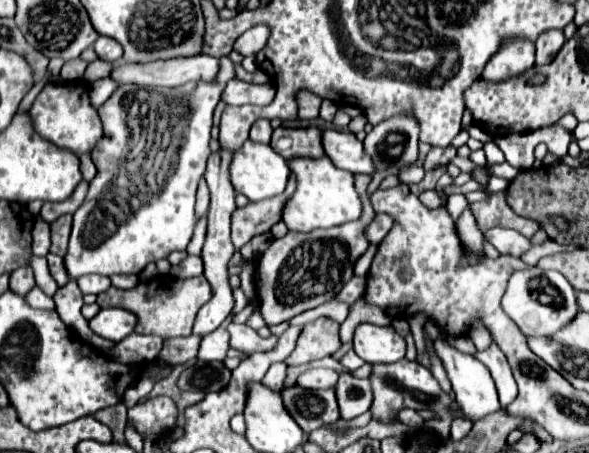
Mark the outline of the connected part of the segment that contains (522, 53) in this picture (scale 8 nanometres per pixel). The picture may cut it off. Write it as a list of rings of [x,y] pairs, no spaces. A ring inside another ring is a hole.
[[[516,40],[516,44],[508,44],[508,48],[500,48],[500,52],[492,56],[490,64],[482,72],[482,78],[488,82],[504,82],[526,72],[532,66],[532,44],[528,44],[528,40]]]

